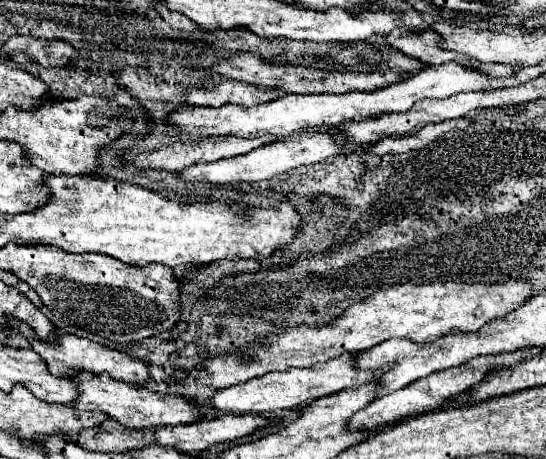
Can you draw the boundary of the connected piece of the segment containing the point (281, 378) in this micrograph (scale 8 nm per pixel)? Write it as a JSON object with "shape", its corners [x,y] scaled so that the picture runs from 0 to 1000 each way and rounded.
{"shape":[[[630,769],[619,782],[604,782],[601,791],[582,791],[564,804],[527,804],[520,813],[487,813],[484,821],[458,826],[443,839],[425,839],[421,847],[403,847],[396,856],[396,865],[388,869],[388,878],[399,895],[429,900],[429,904],[487,900],[487,895],[524,891],[524,887],[557,887],[568,874],[619,856],[626,847],[656,843],[656,839],[692,821],[692,813],[663,813],[659,804],[648,804],[648,778],[656,778],[656,769]]]}

